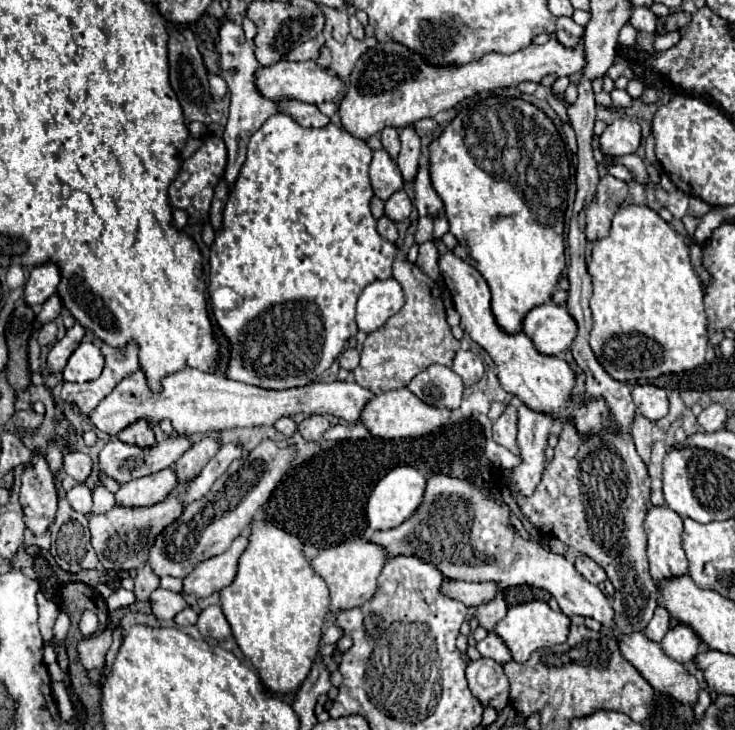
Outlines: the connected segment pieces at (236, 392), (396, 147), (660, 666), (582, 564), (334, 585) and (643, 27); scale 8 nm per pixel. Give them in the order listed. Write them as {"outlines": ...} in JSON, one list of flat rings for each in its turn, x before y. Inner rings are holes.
{"outlines":[[[184,367,176,373,166,375,160,381,162,391,152,391,142,369,134,371,122,379,110,395,106,395,100,405,84,419,98,431,106,431,116,437,118,431,130,423,148,417,152,423,170,419,176,433,210,433,224,431,232,427,260,427,274,425,280,417,292,417,296,413,304,415,336,415,348,423,356,423,362,407,372,397,370,391,360,387,356,381,334,381,334,383,312,383,298,389,286,391,266,391,260,387,250,387,220,375,220,379,208,379,208,373]],[[386,127,386,129,382,131,380,141,382,141,384,151,390,155,390,159,396,159,396,157,398,157,398,153,400,153,400,139,398,139,398,131,396,131,394,127]],[[634,633,630,637,624,637,618,641,620,643,620,649,622,649,622,655,642,673,642,677,660,693,668,693,672,695,674,699,678,699,680,703,690,703,694,705,698,701,698,681,694,679,694,675,690,675,684,665,676,663,674,659,666,657,660,643,654,643,654,641,648,641,644,633]],[[578,557,576,559,576,569,590,581,590,583,604,583,608,577,606,577,606,571,598,565,598,563,594,563,592,559,586,559,586,557]],[[362,539,322,549,310,561,312,569,328,583,328,589,332,595,330,613,334,613,334,615,338,615,340,611,360,607,362,603,372,599,372,595,376,591,376,579,384,567,384,563,386,563,386,553,382,551,382,547,372,545,368,541,362,541]],[[636,7,630,15,629,22,634,25,636,31,654,33,654,29,656,29,656,15,652,13,650,8]]]}

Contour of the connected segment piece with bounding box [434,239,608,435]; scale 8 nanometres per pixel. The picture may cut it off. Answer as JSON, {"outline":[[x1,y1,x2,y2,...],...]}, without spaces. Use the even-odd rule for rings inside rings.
{"outline":[[434,239,434,243,438,245,438,251,440,251,440,271,444,275,444,281,448,285,450,293,452,293,454,309,458,311,458,315,462,319,462,329,472,337,472,341,476,341,482,349,486,349,490,353,490,357,496,363,496,373,498,373,502,387,506,391,514,393,516,397,520,397,522,403,526,403,528,407,532,407,536,411,544,411,554,417,560,417,560,419,574,421,578,431,584,435,598,433,606,425,606,417,608,417,606,405,602,401,576,405,576,401,572,399,574,371,570,369,570,365,564,359,538,353,534,349,532,341,522,331,506,333,496,323,496,317,492,313,490,289,488,289,488,283,484,281,484,277,472,265,454,257,454,253,448,251,442,245,442,241]]}

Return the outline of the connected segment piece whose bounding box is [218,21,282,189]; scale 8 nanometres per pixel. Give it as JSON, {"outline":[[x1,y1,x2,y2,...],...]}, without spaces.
{"outline":[[226,21,220,29,220,47,218,47,218,53,220,53,220,69,222,69,222,79,228,83,228,89,230,89,230,95,232,95,232,105,230,105,230,117,228,117,228,123,226,123,226,129,224,129,224,143,226,143,226,149,228,149,228,165,226,165,226,183,228,183,228,189,234,187,238,175,240,175,240,169,246,161,246,145,248,145,248,139,250,135,272,115,276,113,282,113,280,111,280,105,262,97,256,87,254,87,254,73,256,69,260,67,258,61,256,61,256,55,254,55,254,45,246,41,244,37,244,31,240,25,232,23,232,21]]}

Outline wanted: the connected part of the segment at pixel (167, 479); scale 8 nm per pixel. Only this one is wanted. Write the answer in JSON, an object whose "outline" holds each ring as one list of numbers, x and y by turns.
{"outline":[[166,467,152,475,124,483,116,493,116,503,126,507,146,507,150,503,162,501,176,485,178,485,176,471,172,467]]}

